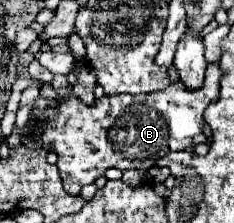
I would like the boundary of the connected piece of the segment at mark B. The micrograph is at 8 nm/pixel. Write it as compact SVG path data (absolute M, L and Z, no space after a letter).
M208 64L206 82L200 90L186 90L182 88L182 82L176 82L170 84L166 90L152 94L102 96L92 106L86 106L72 92L66 100L58 102L54 118L28 122L20 130L20 138L30 148L56 152L64 190L72 196L78 196L82 186L92 184L96 178L104 176L108 168L118 168L122 172L148 172L158 158L178 150L192 150L194 146L206 142L206 136L202 132L204 110L208 108L208 104L218 100L218 92L218 64Z

